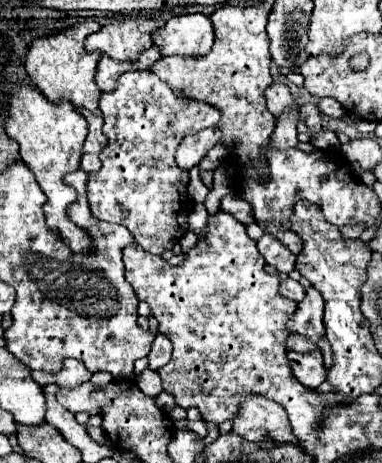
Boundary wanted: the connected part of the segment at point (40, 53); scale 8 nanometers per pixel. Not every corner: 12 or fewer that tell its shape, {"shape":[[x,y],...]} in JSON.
{"shape":[[83,21],[37,37],[25,69],[49,101],[71,101],[89,123],[85,153],[105,147]]}

